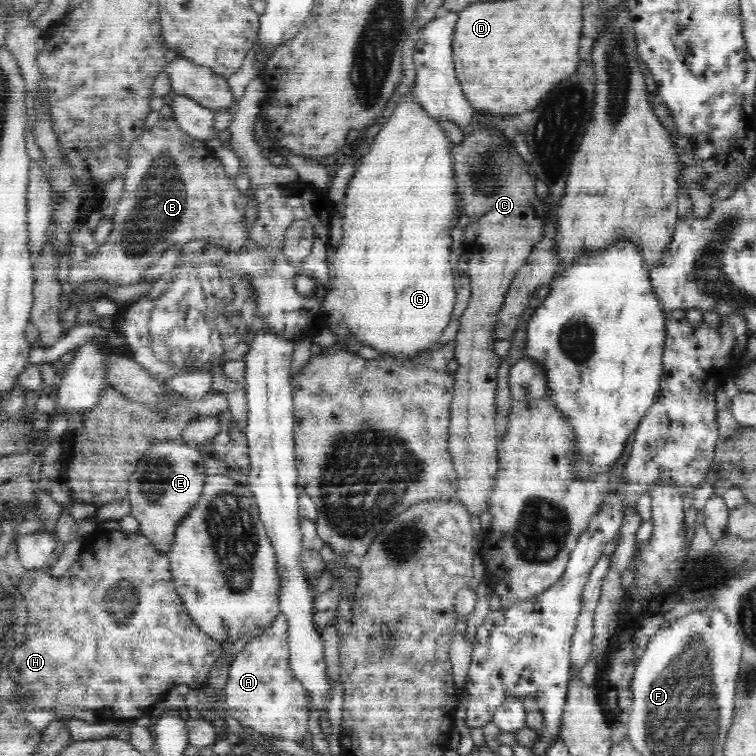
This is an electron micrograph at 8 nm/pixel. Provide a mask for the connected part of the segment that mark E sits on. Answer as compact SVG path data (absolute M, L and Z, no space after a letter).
M182 440L164 441L154 445L138 461L136 470L127 483L127 495L132 505L131 514L140 523L139 533L148 536L151 545L167 555L171 552L177 526L197 506L203 493L204 459L207 450Z

